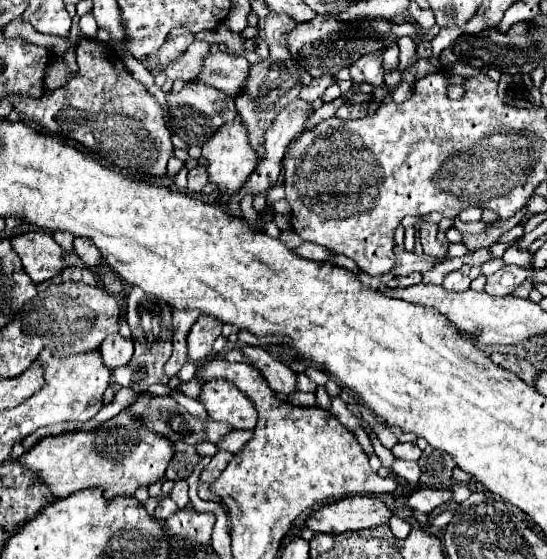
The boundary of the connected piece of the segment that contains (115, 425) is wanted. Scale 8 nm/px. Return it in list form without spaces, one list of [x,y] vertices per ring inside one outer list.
[[[128,408],[92,432],[64,432],[50,436],[20,456],[20,464],[40,472],[52,494],[66,498],[84,488],[102,486],[106,498],[132,496],[138,486],[148,486],[164,478],[166,466],[174,456],[174,444],[162,434],[154,434],[140,424]]]

